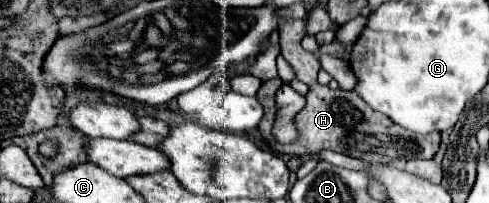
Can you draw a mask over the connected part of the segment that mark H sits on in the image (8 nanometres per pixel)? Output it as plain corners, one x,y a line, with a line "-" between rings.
272,79
263,82
256,94
256,98
260,100
262,108
264,108
264,116
258,124
260,134
268,140
268,144
272,146
272,150
280,152
280,154
316,154
322,148
330,148
334,152
352,156
352,158
360,158
366,160
370,164
386,164
390,160
396,158
432,158
438,150
440,144
440,134
414,134
408,132
404,128
400,128
398,124
394,124
388,116
372,110
360,96
356,96
354,92
346,92
346,90
330,90
328,86
322,86
318,82
310,82
310,89
306,94
306,108
302,112
298,112
298,116
294,118
294,126
298,130
298,140
292,144
280,144
270,136
270,124
274,124
276,118
276,90
278,90
283,82
279,79

